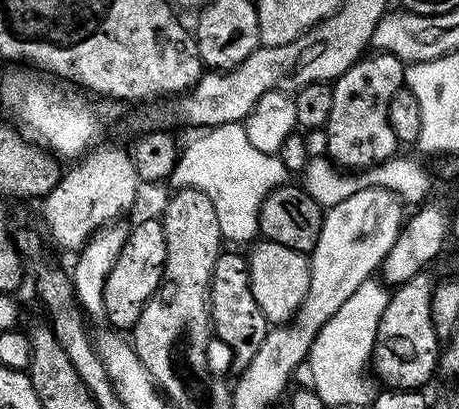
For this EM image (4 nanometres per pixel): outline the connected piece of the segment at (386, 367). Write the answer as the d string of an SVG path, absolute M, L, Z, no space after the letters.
M427 272L419 273L399 286L391 294L385 314L381 317L370 365L376 368L375 376L388 389L419 390L433 380L432 372L437 372L438 338L430 315L434 281L428 276Z

